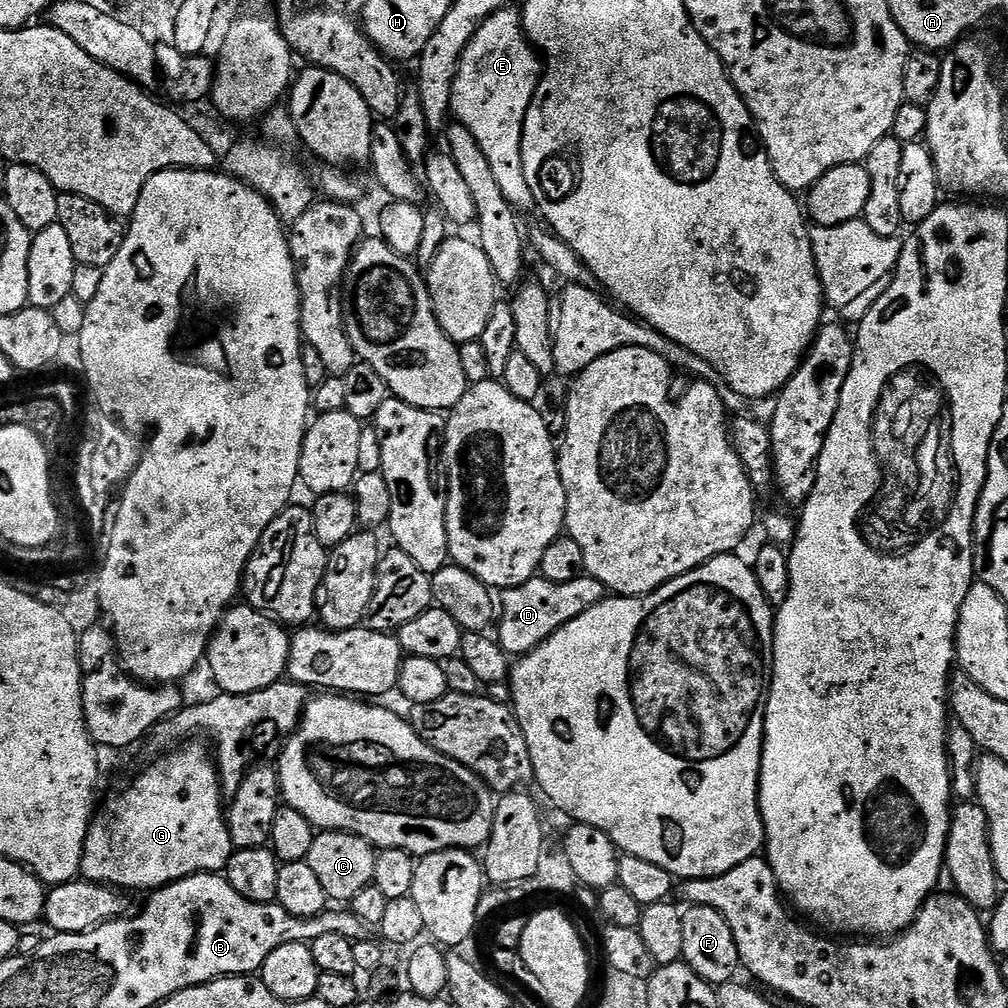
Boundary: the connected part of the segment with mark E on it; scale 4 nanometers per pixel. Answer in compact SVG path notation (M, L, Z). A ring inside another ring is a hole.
M514 8L494 13L487 23L479 27L473 40L466 46L457 70L456 81L453 82L452 107L455 119L474 134L478 146L490 161L494 169L494 178L506 198L516 210L528 208L537 203L538 196L530 190L530 182L526 182L526 170L522 166L522 130L526 110L536 93L536 86L542 75L542 60L537 49L532 47L524 33L523 17Z

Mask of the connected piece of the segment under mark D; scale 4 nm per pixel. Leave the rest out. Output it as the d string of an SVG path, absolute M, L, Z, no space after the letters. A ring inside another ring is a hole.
M585 574L574 578L574 582L550 582L533 578L525 584L503 589L501 596L504 597L498 600L498 643L509 657L519 658L533 652L543 640L548 640L559 628L566 626L566 622L578 618L578 614L590 610L590 606L605 599L606 589L602 582Z

